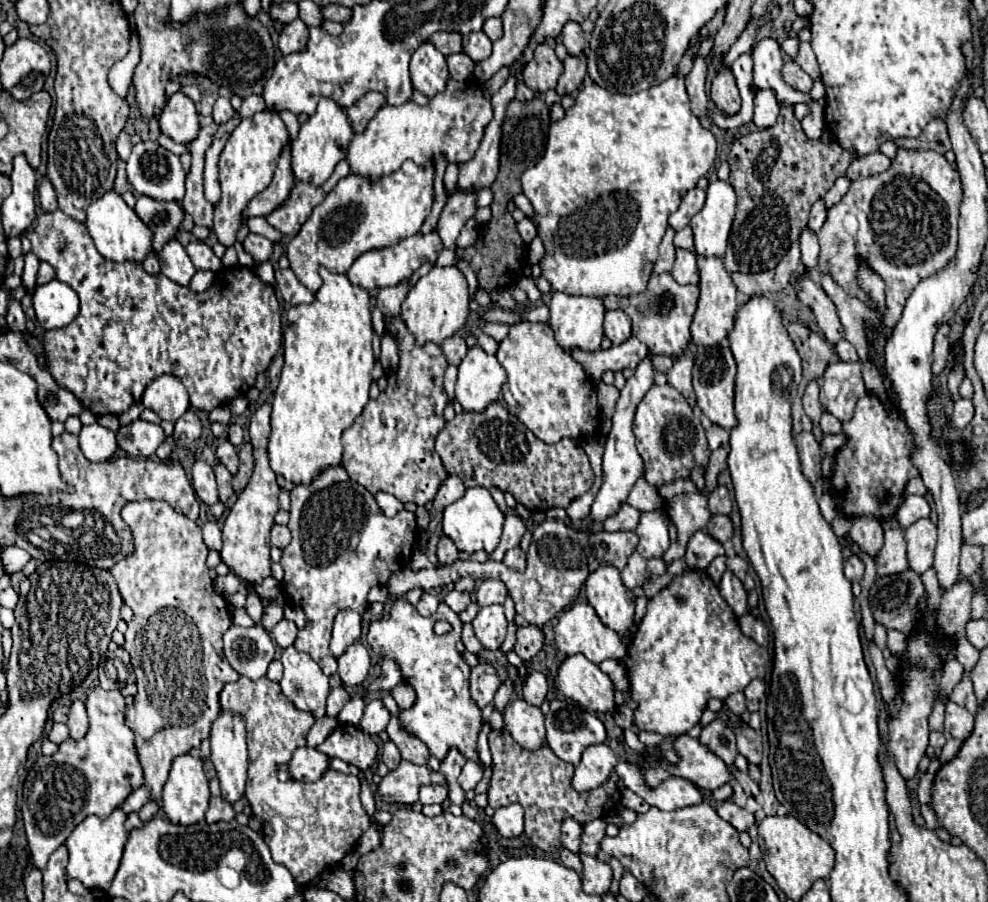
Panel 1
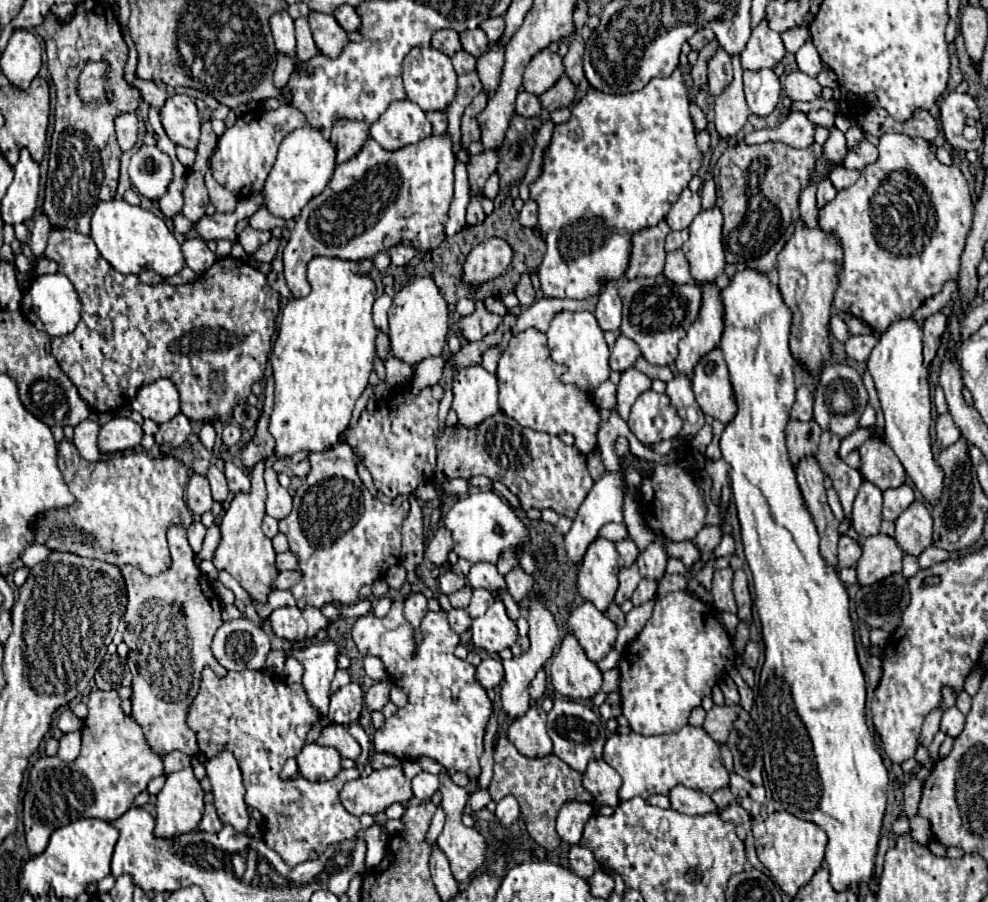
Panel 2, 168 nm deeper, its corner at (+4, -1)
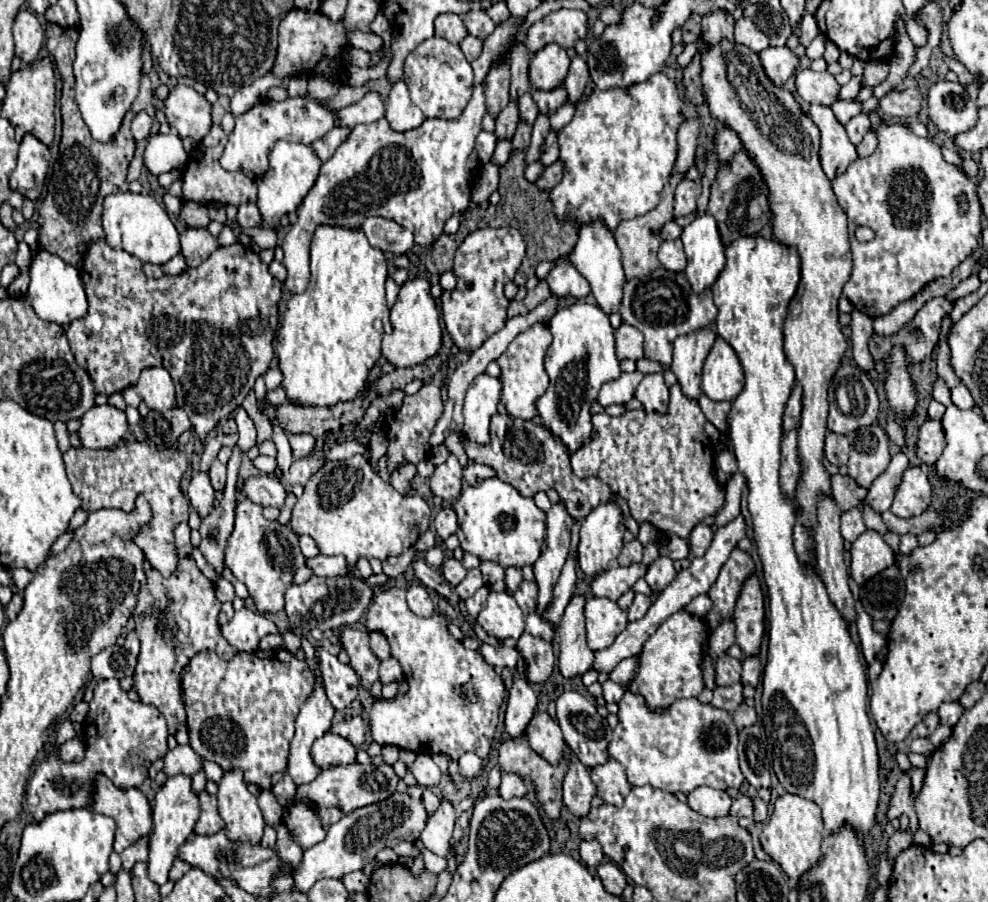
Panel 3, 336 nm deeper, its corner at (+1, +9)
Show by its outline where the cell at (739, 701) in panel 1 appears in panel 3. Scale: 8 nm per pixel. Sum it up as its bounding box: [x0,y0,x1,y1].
[716,656,742,686]

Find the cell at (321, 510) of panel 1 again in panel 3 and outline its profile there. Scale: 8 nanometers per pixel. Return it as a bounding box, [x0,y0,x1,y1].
[290,454,430,572]

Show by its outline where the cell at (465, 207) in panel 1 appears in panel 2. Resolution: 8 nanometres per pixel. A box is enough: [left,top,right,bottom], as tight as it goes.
[467,150,497,194]

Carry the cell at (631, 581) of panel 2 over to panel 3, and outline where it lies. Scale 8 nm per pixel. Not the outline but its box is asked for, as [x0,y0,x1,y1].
[592,562,646,600]

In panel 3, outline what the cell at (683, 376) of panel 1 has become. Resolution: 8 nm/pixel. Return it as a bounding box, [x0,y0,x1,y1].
[570,384,724,538]

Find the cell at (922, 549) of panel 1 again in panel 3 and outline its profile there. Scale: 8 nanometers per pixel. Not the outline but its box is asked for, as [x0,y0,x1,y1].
[890,466,930,518]

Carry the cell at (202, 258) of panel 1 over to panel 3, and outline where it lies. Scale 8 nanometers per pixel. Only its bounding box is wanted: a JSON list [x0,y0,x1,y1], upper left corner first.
[180,228,220,268]

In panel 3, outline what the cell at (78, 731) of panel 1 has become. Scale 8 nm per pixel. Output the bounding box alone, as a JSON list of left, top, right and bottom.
[60,736,84,760]

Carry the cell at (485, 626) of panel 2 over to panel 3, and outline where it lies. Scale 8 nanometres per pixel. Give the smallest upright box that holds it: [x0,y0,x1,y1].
[476,592,524,640]

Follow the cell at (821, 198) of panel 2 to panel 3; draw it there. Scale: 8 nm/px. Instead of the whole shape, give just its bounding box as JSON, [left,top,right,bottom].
[808,104,856,180]

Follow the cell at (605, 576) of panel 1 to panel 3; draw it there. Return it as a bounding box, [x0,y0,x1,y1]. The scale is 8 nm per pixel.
[578,504,624,578]

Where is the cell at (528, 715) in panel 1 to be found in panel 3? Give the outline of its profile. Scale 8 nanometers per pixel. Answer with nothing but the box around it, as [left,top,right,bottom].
[526,712,566,764]

